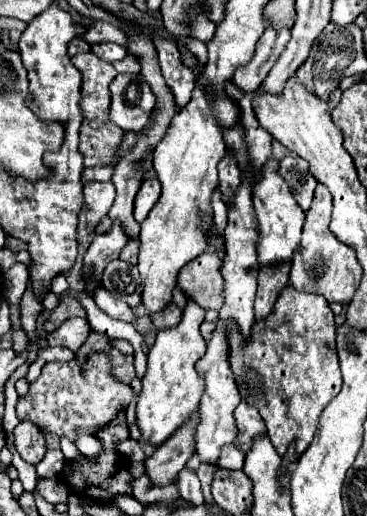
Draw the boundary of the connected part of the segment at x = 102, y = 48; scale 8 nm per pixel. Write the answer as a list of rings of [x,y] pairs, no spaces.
[[[96,43],[96,45],[92,45],[92,53],[102,57],[104,61],[112,63],[112,61],[122,59],[126,55],[126,49],[118,43]]]

